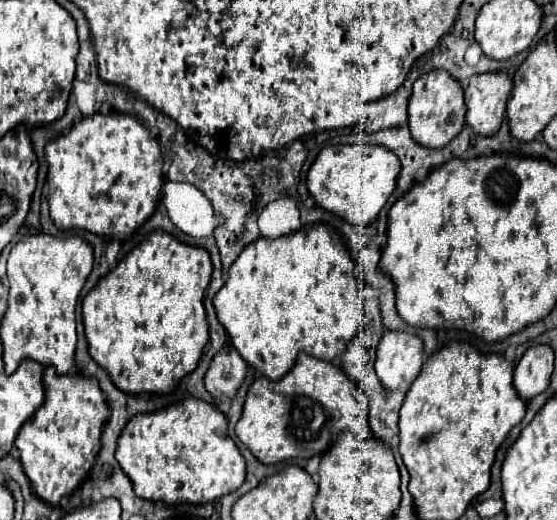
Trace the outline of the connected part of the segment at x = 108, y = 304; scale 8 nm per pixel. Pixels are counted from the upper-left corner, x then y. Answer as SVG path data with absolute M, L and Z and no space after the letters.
M154 231L150 233L136 249L132 249L118 265L116 269L112 269L106 277L102 277L96 287L84 297L82 301L82 317L84 317L84 329L86 329L86 339L88 339L88 347L90 347L90 355L92 359L104 367L108 373L110 373L110 379L112 383L126 391L126 393L168 393L176 387L176 383L192 373L204 353L204 347L208 345L210 337L208 337L208 319L206 319L206 311L204 311L204 291L210 283L210 275L212 275L212 261L210 261L210 255L206 249L202 247L194 247L194 245L186 245L186 243L180 243L176 237L172 237L170 233L164 233L164 231Z

